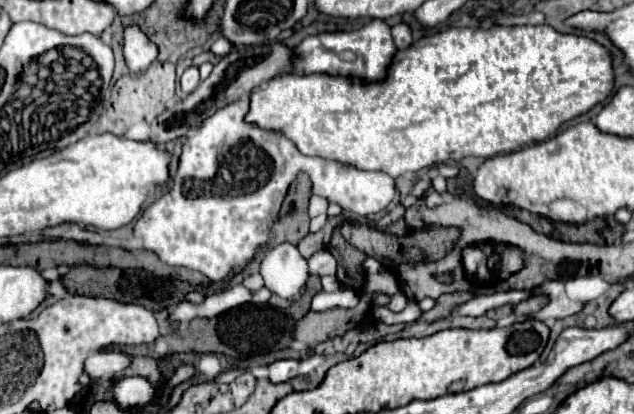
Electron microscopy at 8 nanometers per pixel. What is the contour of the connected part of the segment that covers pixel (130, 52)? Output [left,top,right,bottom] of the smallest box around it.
[123,25,157,73]

